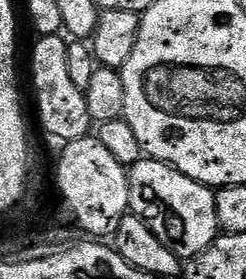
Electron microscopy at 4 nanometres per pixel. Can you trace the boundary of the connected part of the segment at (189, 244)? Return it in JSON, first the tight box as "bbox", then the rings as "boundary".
{"bbox":[128,158,220,258],"boundary":[[[143,158],[128,172],[130,178],[130,212],[143,220],[179,258],[193,258],[210,247],[220,235],[216,218],[214,192],[197,184],[171,164]]]}

